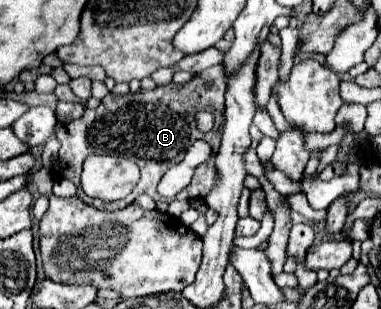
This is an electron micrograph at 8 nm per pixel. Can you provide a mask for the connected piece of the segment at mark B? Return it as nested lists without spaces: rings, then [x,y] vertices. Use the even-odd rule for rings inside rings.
[[[212,66],[184,84],[170,82],[166,86],[158,86],[154,90],[138,90],[134,94],[132,92],[108,94],[102,98],[96,110],[86,110],[82,118],[56,128],[60,152],[54,164],[54,174],[56,178],[72,180],[78,186],[82,174],[82,162],[88,154],[98,152],[98,154],[122,156],[138,164],[142,172],[140,182],[130,192],[130,196],[122,200],[122,206],[132,204],[138,194],[148,194],[156,202],[160,202],[162,196],[156,192],[158,180],[166,174],[168,168],[172,168],[184,158],[188,146],[194,140],[204,138],[206,142],[212,144],[214,152],[218,152],[222,140],[220,126],[224,124],[224,92],[226,92],[224,68]],[[196,112],[212,112],[216,116],[216,126],[206,134],[200,132],[196,128]]]

